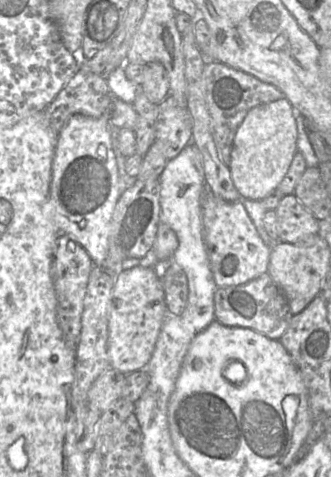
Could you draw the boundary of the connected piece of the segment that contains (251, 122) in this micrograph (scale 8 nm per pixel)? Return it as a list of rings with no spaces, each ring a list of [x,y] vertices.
[[[282,98],[252,108],[234,137],[229,169],[240,200],[262,200],[277,189],[297,152],[297,126],[294,109]]]

